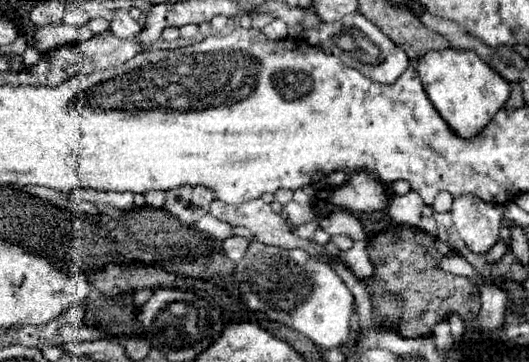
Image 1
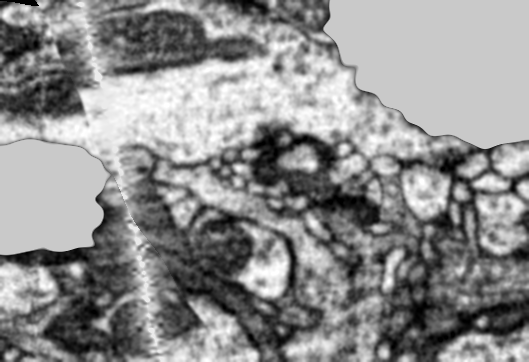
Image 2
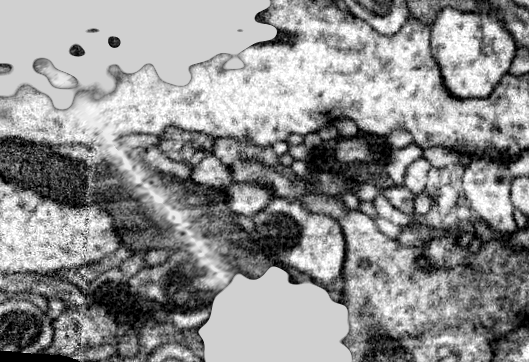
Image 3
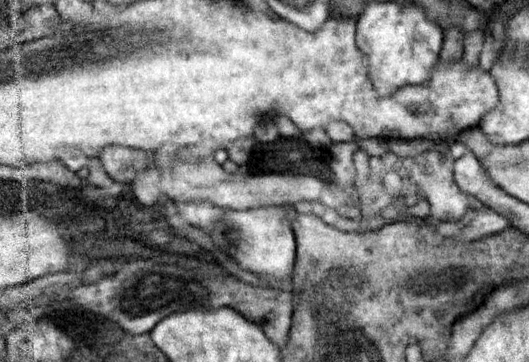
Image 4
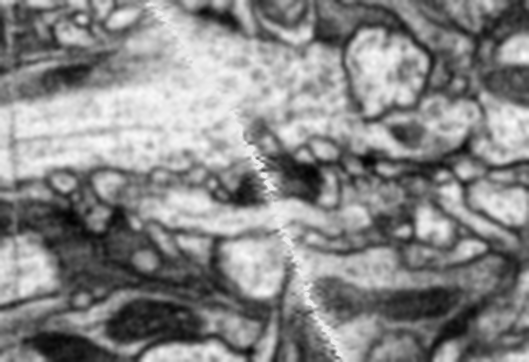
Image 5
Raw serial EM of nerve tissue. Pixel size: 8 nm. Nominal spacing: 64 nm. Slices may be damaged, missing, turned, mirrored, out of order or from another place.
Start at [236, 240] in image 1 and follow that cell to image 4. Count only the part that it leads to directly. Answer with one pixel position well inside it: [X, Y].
[201, 214]

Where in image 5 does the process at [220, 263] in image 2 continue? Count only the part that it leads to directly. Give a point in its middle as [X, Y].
[255, 263]

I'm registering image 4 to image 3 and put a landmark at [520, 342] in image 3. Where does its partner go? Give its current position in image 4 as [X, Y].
[481, 321]

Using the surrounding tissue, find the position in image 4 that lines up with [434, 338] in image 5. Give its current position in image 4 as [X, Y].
[453, 315]

